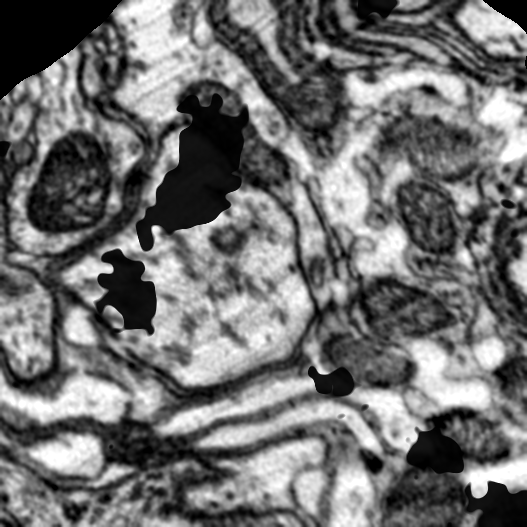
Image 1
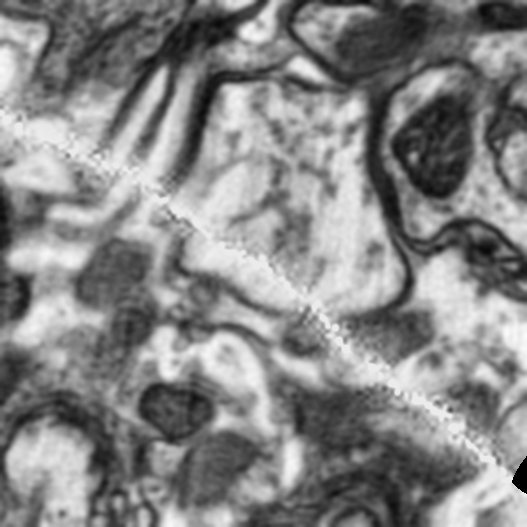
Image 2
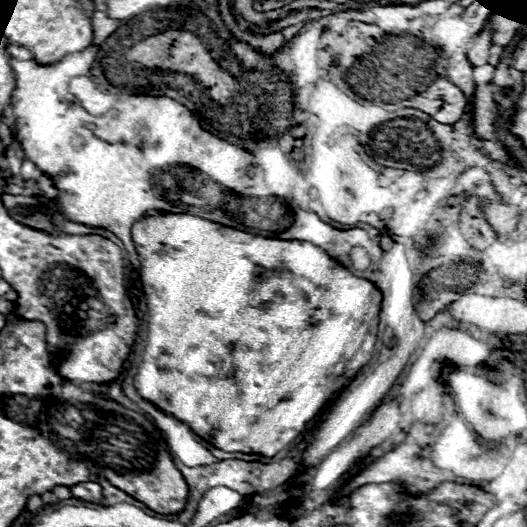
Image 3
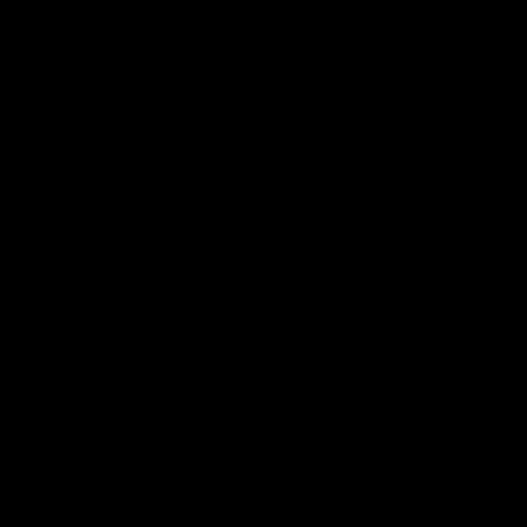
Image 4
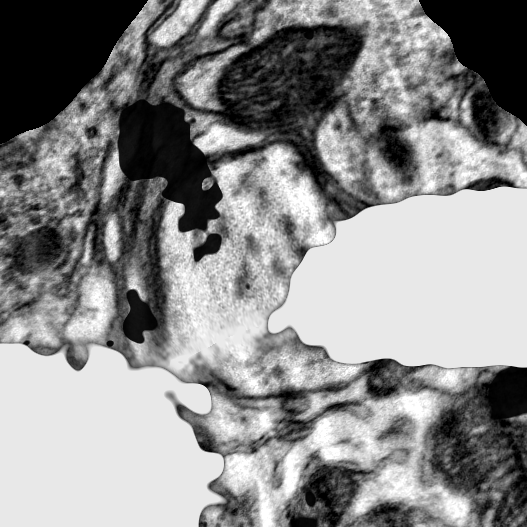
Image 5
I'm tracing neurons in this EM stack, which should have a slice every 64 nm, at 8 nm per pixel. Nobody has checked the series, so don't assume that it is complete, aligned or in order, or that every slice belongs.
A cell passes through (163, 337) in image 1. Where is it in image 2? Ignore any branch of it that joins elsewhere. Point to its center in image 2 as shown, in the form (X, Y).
(289, 187)

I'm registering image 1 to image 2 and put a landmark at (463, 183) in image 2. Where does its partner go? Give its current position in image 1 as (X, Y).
(73, 131)

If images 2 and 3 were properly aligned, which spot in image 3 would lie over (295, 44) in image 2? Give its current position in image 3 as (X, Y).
(187, 479)

